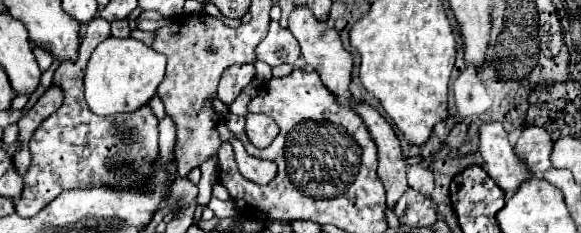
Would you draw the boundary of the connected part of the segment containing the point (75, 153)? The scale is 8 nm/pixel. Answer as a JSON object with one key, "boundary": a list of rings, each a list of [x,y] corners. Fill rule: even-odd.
{"boundary":[[[95,18],[87,24],[87,34],[81,42],[79,54],[75,60],[63,62],[53,78],[53,84],[63,88],[65,100],[57,112],[53,112],[41,126],[35,130],[29,150],[31,150],[31,164],[29,170],[23,174],[23,192],[17,200],[17,214],[19,216],[33,216],[41,208],[45,208],[61,190],[71,188],[95,188],[95,186],[109,186],[115,190],[135,190],[143,188],[151,178],[151,166],[159,158],[159,120],[153,116],[149,106],[139,108],[133,114],[123,116],[109,116],[101,118],[93,114],[83,96],[83,74],[91,52],[97,48],[101,40],[109,36],[109,22],[103,18]]]}

